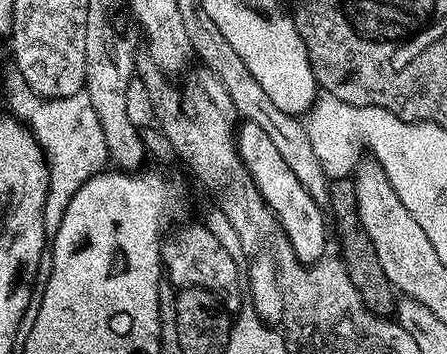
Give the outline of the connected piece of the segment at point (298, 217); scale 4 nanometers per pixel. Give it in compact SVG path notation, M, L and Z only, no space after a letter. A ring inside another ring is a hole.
M241 122L237 130L237 144L243 163L254 177L260 195L266 200L271 211L278 218L279 224L282 225L298 260L305 266L321 261L328 253L326 249L328 221L324 216L323 208L314 202L312 195L308 195L308 191L304 191L300 179L292 175L288 163L284 163L280 151L276 151L276 147L272 144L272 139L268 139L268 134L261 127L256 127L256 123ZM322 213L324 218L322 218Z

